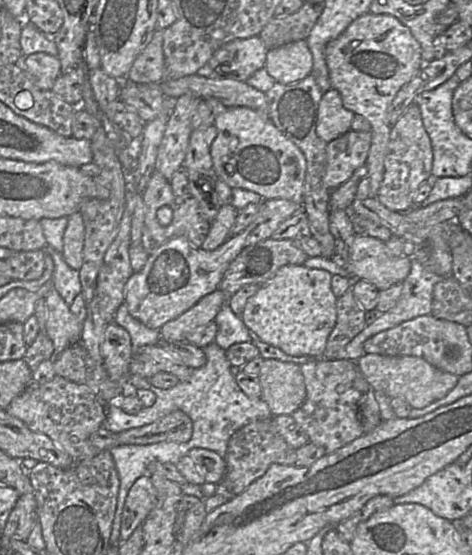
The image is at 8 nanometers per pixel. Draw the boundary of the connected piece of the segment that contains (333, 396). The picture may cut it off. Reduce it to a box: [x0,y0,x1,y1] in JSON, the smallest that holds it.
[291,359,363,453]

